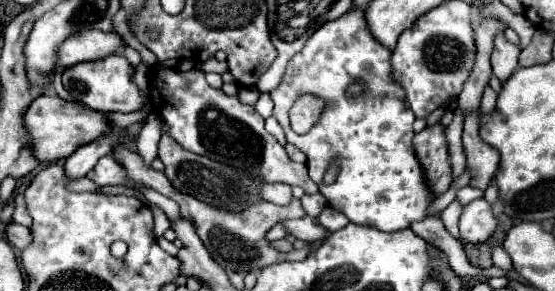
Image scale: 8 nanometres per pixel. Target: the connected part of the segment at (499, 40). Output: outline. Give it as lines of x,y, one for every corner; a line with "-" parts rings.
497,33
493,39
493,55
491,55
491,67
493,73
501,79
507,81
511,73
517,69
517,59
519,59
519,47
509,43
503,33

